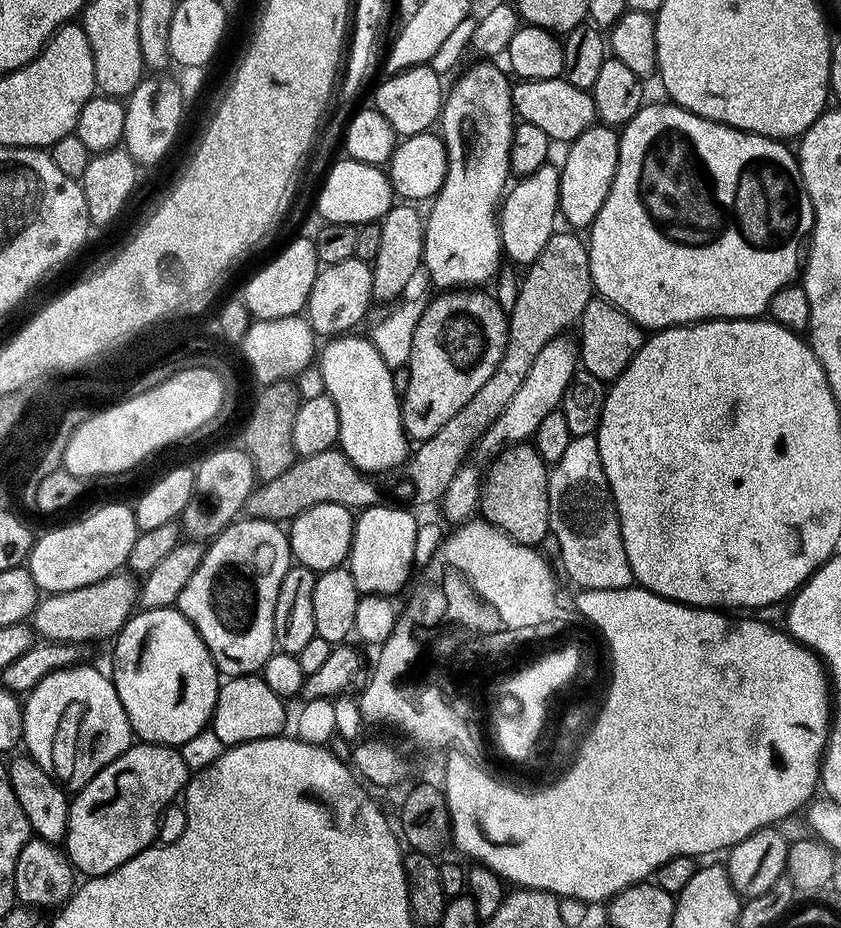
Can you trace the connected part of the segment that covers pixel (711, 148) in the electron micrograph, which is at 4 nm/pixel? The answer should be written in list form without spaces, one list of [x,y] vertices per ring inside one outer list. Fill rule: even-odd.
[[[645,103],[643,108],[623,125],[619,133],[620,149],[614,182],[608,191],[602,210],[590,225],[592,237],[587,237],[588,261],[593,289],[603,299],[623,310],[635,324],[644,330],[678,328],[686,324],[699,324],[705,320],[746,320],[760,318],[768,311],[770,298],[782,290],[782,286],[797,279],[802,264],[802,249],[809,239],[814,222],[814,210],[810,194],[804,189],[799,159],[788,149],[787,143],[771,140],[769,136],[756,136],[752,132],[741,132],[729,124],[719,124],[687,112],[678,104]]]

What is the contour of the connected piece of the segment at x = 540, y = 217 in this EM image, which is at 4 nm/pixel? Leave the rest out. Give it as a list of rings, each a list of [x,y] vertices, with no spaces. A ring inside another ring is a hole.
[[[555,163],[543,164],[528,176],[521,176],[507,189],[498,208],[500,225],[500,247],[503,255],[516,264],[533,264],[542,254],[542,246],[550,242],[553,232],[557,231],[558,209],[560,207],[560,168]]]

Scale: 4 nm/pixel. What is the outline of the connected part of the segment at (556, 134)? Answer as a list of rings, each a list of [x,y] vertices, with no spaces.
[[[552,77],[549,80],[521,79],[513,83],[512,106],[515,115],[523,123],[538,126],[538,130],[546,130],[549,141],[552,142],[576,140],[598,120],[591,91],[570,86],[570,82],[561,77]]]

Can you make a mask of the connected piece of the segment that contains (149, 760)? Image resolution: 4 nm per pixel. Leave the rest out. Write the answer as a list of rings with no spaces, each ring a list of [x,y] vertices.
[[[133,743],[114,762],[107,764],[85,788],[71,797],[68,806],[68,835],[66,855],[81,877],[105,876],[118,866],[134,858],[143,848],[153,847],[157,839],[156,827],[160,824],[160,811],[183,793],[190,779],[190,771],[184,764],[181,753],[172,746]]]

